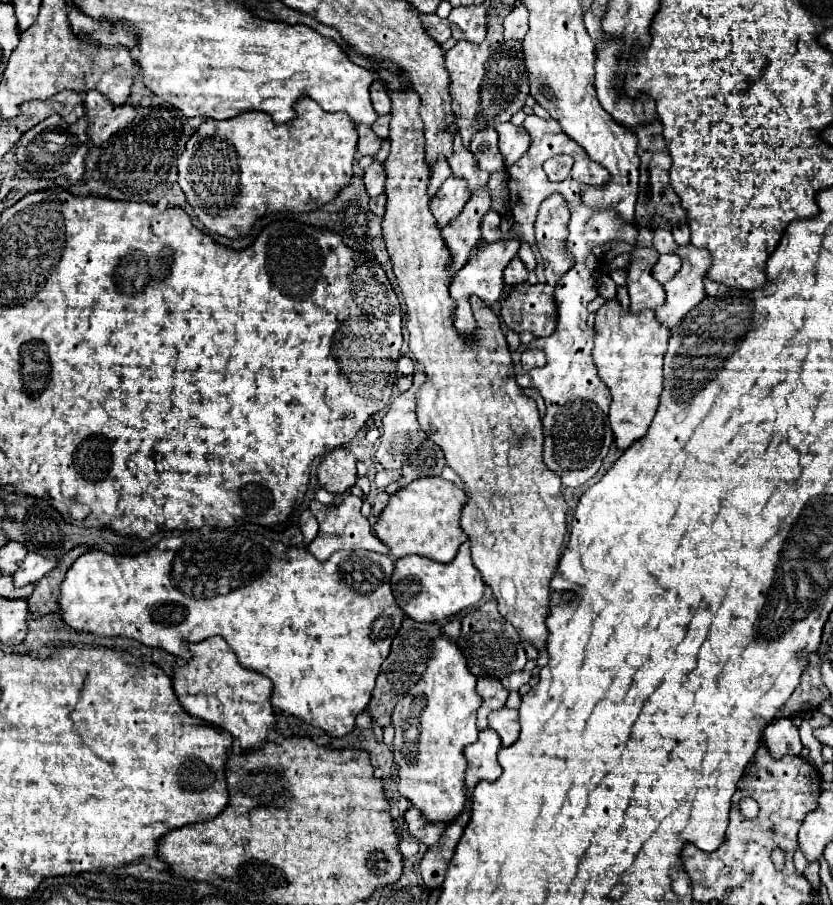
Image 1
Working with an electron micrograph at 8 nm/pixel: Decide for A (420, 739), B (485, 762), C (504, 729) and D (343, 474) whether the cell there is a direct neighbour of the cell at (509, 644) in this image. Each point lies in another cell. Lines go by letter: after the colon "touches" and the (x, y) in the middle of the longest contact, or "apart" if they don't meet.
A: touches (466, 660)
B: apart
C: apart
D: apart

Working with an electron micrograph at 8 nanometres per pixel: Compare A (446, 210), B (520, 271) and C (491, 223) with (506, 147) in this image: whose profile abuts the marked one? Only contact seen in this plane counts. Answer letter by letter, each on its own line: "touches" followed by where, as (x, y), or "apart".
A: apart
B: apart
C: apart

